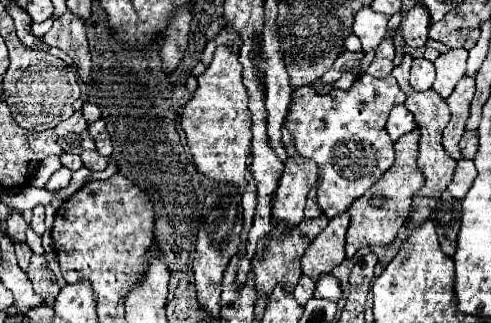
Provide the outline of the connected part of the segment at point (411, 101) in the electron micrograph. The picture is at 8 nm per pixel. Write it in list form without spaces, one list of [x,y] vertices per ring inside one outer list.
[[[405,54],[402,59],[402,64],[398,68],[394,68],[394,78],[398,80],[400,88],[404,90],[406,94],[406,100],[404,106],[414,114],[416,118],[416,124],[420,128],[420,156],[418,156],[418,168],[424,172],[426,176],[426,184],[414,194],[414,200],[412,200],[412,208],[410,208],[410,216],[408,216],[408,226],[404,230],[400,230],[400,234],[396,236],[396,240],[388,246],[376,246],[376,254],[380,258],[380,262],[386,266],[398,252],[400,244],[402,244],[402,238],[408,234],[410,228],[416,228],[420,226],[432,212],[432,208],[436,206],[436,202],[440,200],[440,194],[446,190],[446,186],[450,184],[452,176],[454,176],[454,168],[456,168],[456,162],[446,154],[446,150],[442,148],[442,130],[446,128],[446,124],[450,122],[450,110],[448,110],[448,104],[444,102],[444,98],[440,98],[438,93],[433,89],[417,92],[409,84],[409,74],[413,58],[410,58],[409,54]]]

